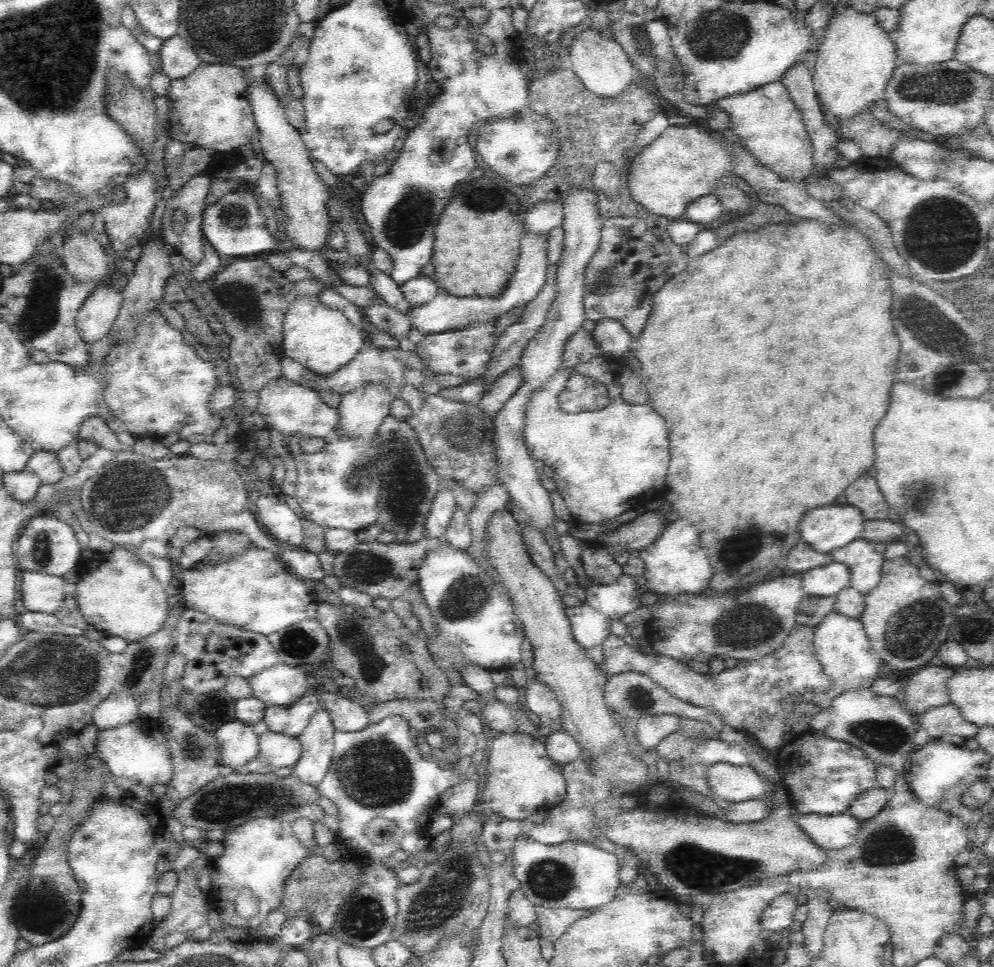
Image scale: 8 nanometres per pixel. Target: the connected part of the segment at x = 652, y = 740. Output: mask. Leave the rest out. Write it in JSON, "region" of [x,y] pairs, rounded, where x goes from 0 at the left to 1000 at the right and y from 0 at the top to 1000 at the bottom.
{"region":[[[649,738],[638,749],[638,761],[642,761],[642,767],[646,774],[650,774],[650,776],[658,774],[666,763],[670,763],[672,759],[682,755],[684,745],[686,745],[686,740],[679,738],[665,738],[664,740]]]}

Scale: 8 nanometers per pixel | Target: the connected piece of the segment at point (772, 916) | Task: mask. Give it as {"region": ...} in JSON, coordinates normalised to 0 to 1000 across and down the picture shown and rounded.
{"region":[[[793,922],[781,927],[767,944],[765,956],[767,961],[783,965],[791,965],[799,951],[799,942],[803,939],[800,926]]]}

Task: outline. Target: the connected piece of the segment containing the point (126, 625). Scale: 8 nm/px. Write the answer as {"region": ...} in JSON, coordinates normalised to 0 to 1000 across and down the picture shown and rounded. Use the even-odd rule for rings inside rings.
{"region":[[[117,564],[99,589],[86,593],[76,603],[75,620],[91,648],[134,665],[161,651],[167,644],[171,628],[165,610],[165,604],[155,597],[149,583],[139,579],[136,571],[128,566]]]}

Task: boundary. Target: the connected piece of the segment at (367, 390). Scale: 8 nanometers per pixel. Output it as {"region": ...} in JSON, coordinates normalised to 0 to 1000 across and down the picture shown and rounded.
{"region":[[[371,396],[363,401],[343,410],[340,426],[343,434],[343,444],[352,453],[367,453],[372,455],[384,438],[387,430],[392,429],[392,420],[397,410],[392,406],[388,398]]]}

